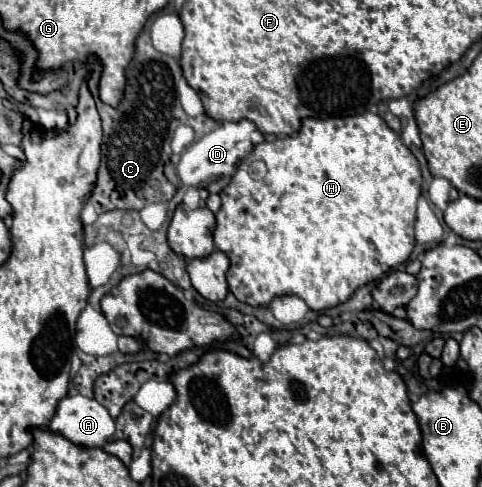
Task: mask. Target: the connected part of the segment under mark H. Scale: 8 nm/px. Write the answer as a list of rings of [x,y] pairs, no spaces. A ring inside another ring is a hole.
[[[364,112],[358,116],[348,116],[348,118],[328,118],[328,120],[316,120],[316,118],[306,118],[302,122],[302,128],[298,136],[290,138],[276,138],[276,140],[266,140],[258,144],[238,166],[238,172],[232,176],[230,184],[220,192],[222,198],[222,208],[216,214],[216,230],[214,230],[214,244],[220,252],[224,252],[230,260],[230,270],[228,270],[228,288],[230,292],[244,304],[250,306],[268,306],[274,298],[284,296],[284,294],[294,294],[300,296],[312,310],[320,312],[326,308],[334,308],[346,300],[352,298],[352,294],[378,278],[382,274],[390,272],[390,268],[402,264],[404,260],[410,258],[414,250],[414,220],[416,220],[416,202],[418,196],[422,194],[422,174],[418,160],[414,154],[402,144],[400,136],[388,128],[388,124],[372,112]]]

